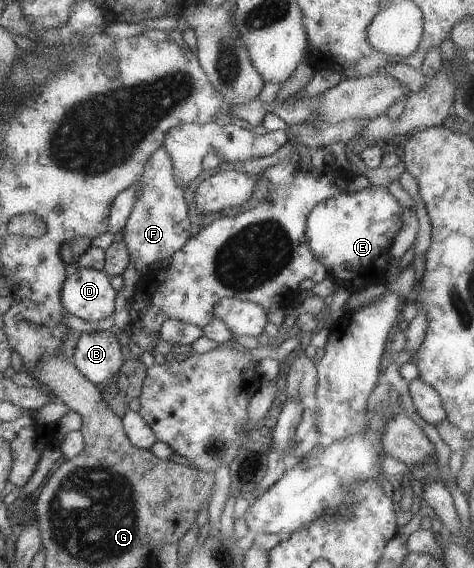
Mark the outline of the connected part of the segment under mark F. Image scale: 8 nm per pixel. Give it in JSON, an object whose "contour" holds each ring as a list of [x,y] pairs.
{"contour":[[[161,146],[146,161],[143,175],[138,181],[140,193],[123,229],[123,241],[128,249],[131,263],[140,271],[142,277],[149,271],[149,265],[170,258],[179,251],[192,236],[191,219],[185,188],[176,182],[174,163],[171,156]]]}

